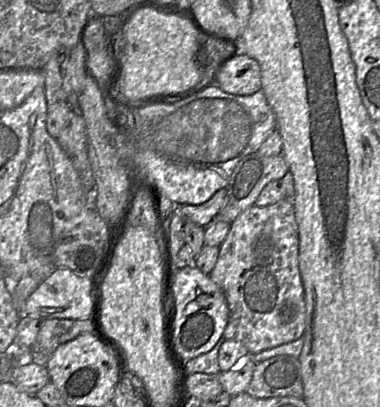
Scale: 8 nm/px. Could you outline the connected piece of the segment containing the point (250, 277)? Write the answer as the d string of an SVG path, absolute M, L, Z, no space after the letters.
M292 199L272 205L253 205L243 211L230 225L229 233L220 245L219 256L210 278L222 289L230 310L225 340L243 343L250 354L256 354L300 339L305 331L304 288L298 263L299 239Z

